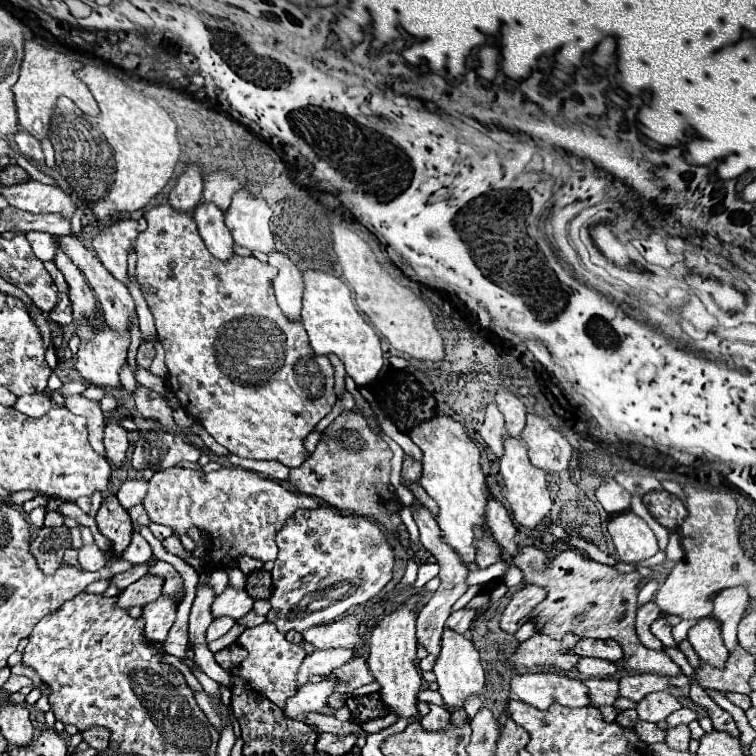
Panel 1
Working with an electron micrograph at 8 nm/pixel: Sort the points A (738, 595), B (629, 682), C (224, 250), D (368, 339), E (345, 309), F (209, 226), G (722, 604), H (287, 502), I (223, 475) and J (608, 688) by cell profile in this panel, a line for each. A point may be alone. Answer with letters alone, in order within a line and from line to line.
A G
B
C F
D E
H I
J

